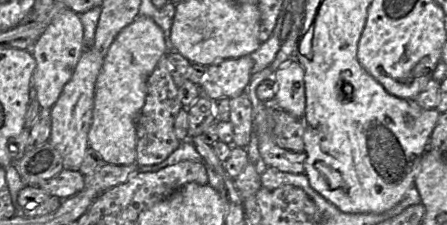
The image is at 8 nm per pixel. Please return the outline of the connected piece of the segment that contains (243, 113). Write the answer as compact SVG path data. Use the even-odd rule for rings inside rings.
M247 93L231 98L230 122L234 130L234 147L247 148L253 131L253 106Z

